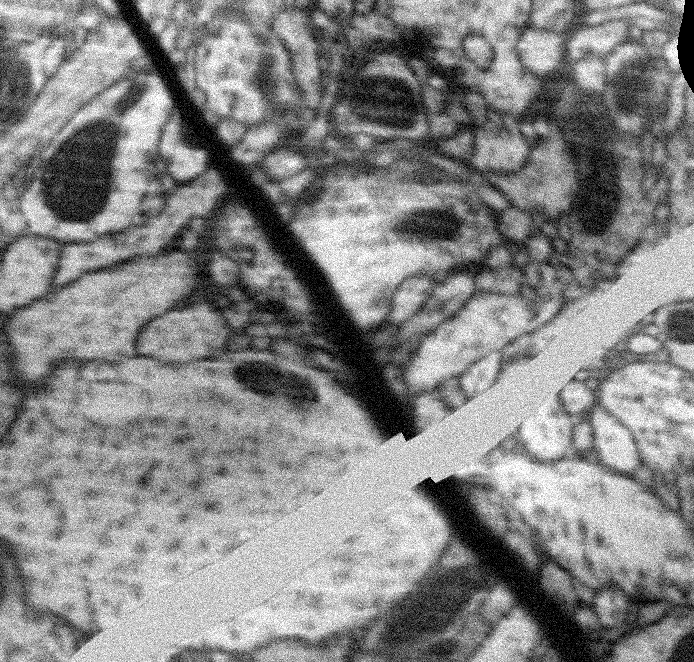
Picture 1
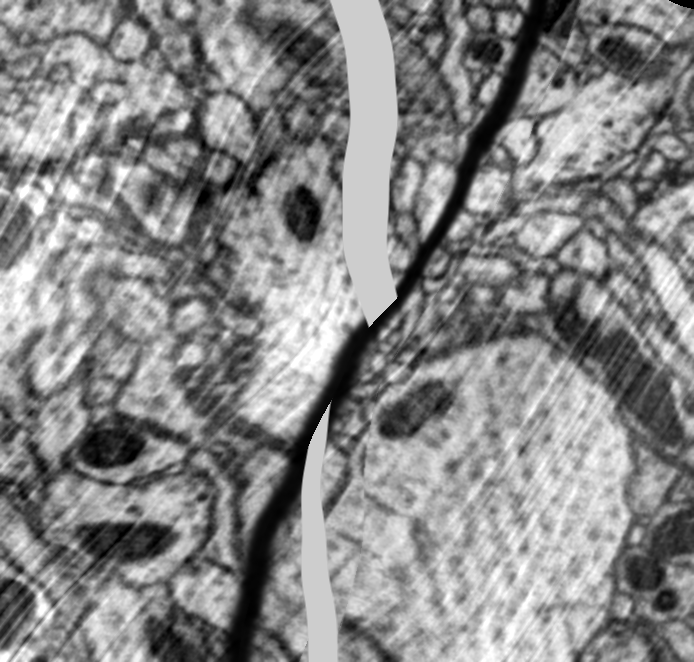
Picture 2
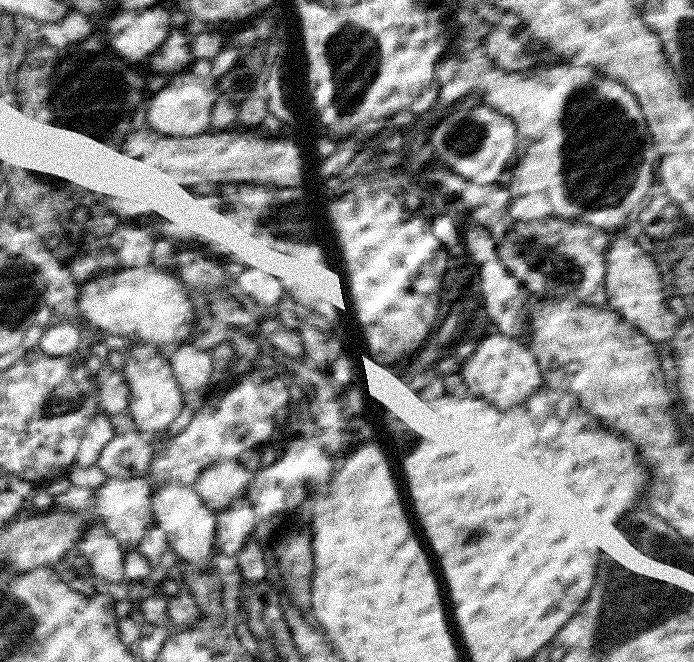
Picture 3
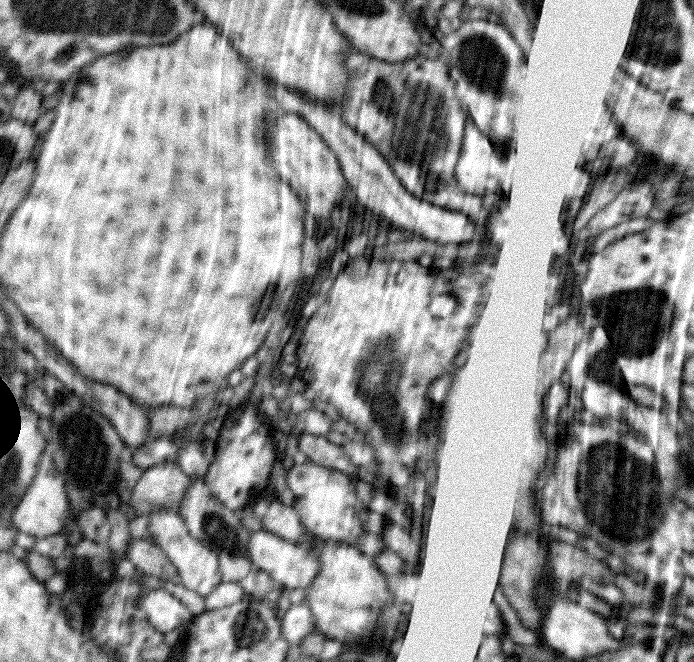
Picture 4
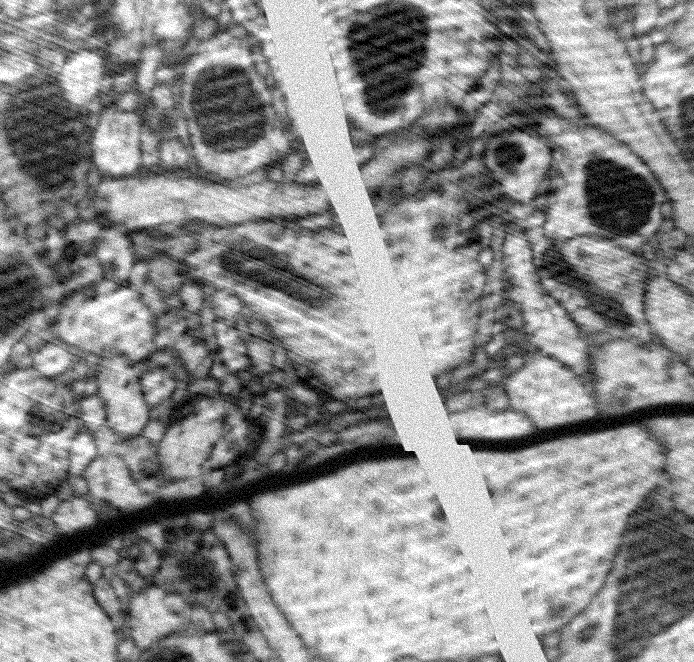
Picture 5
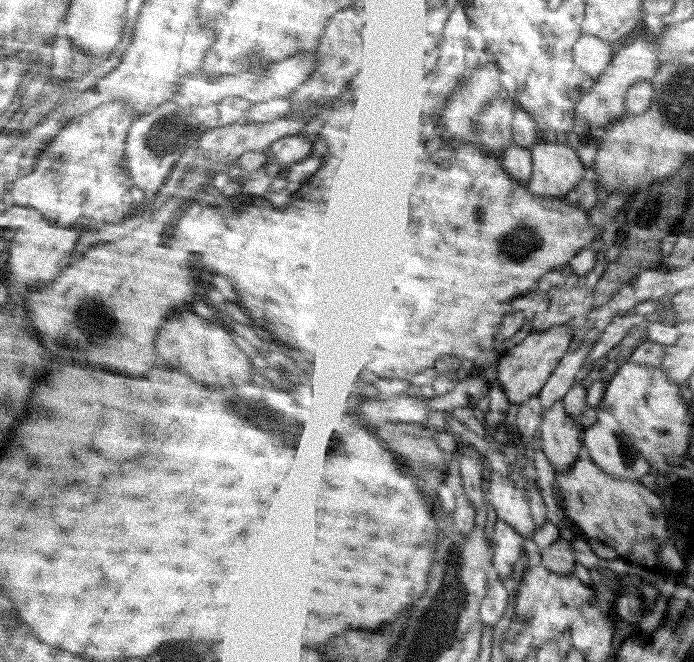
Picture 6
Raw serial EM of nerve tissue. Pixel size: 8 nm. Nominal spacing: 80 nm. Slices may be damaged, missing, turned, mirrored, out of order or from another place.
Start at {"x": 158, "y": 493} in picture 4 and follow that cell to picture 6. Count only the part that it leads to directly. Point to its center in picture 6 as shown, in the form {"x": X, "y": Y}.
{"x": 508, "y": 544}

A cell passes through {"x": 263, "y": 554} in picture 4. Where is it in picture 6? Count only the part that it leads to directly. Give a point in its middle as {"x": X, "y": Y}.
{"x": 560, "y": 436}

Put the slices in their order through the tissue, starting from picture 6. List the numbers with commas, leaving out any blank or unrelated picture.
6, 2, 1, 3, 5, 4

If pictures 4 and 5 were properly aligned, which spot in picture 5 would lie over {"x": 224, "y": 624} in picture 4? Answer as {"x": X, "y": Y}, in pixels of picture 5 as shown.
{"x": 52, "y": 442}

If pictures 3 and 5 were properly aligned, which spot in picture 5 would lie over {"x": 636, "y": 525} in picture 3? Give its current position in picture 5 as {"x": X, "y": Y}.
{"x": 661, "y": 523}

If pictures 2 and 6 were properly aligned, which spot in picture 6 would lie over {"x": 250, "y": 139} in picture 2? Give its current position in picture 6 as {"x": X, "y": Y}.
{"x": 555, "y": 185}

